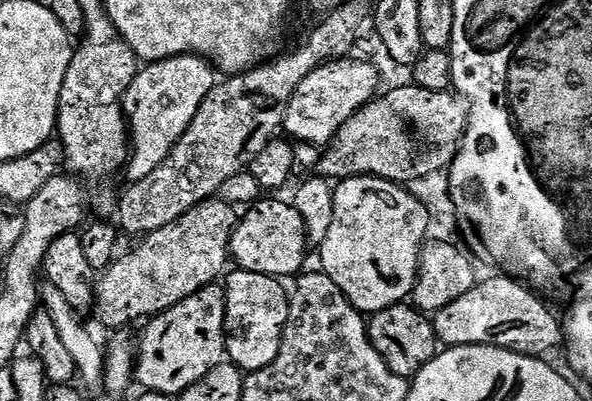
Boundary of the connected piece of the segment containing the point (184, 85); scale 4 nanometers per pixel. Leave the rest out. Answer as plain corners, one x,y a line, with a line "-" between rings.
182,54
153,62
136,73
131,87
127,89
127,97
123,99
123,112
129,123
129,157
125,167
128,183
144,180
166,160
174,146
185,136
202,101
216,83
215,67
198,54

